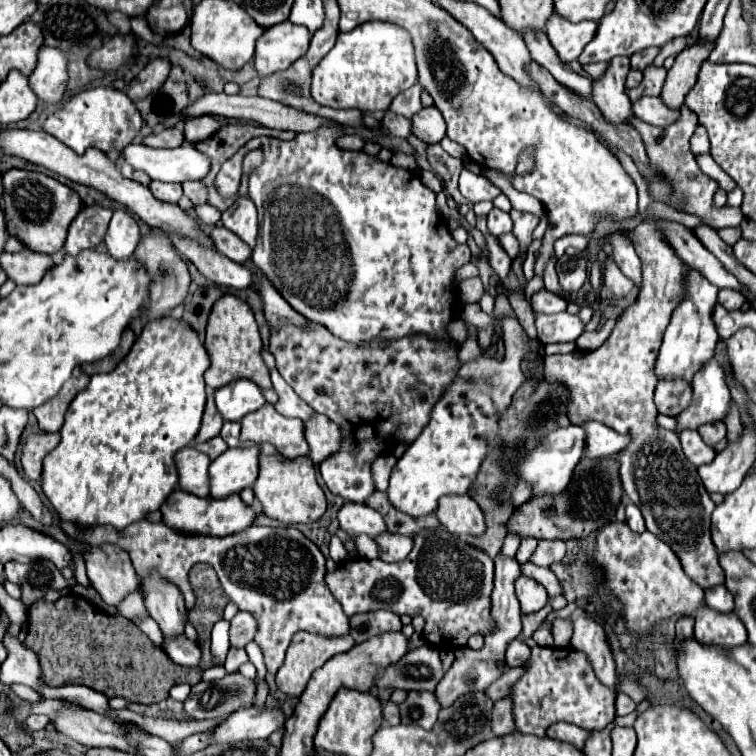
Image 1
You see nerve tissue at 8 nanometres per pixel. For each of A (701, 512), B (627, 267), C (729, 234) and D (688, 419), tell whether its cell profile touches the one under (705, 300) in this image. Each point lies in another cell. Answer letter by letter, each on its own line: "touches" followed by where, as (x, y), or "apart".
A: touches (668, 323)
B: apart
C: apart
D: touches (700, 367)

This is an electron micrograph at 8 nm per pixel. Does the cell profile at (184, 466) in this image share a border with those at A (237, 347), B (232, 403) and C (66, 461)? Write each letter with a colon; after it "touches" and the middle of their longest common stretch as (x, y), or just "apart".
A: apart
B: apart
C: touches (175, 466)

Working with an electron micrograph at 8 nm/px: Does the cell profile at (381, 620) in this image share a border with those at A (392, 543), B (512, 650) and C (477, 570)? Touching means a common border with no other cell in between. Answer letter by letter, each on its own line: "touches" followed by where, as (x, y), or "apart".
A: apart
B: apart
C: touches (376, 610)

